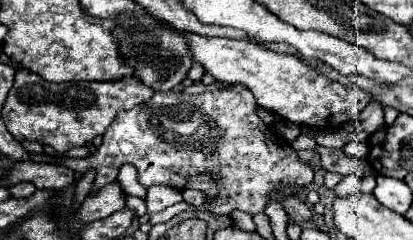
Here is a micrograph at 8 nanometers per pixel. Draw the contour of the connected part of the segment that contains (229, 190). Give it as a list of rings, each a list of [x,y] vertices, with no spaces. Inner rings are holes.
[[[233,86],[231,90],[215,90],[205,94],[183,94],[183,92],[155,92],[147,102],[137,104],[131,110],[117,114],[109,130],[103,134],[103,142],[97,154],[89,158],[70,158],[67,156],[50,156],[47,154],[29,153],[30,160],[37,163],[51,163],[69,166],[79,172],[89,168],[97,170],[93,184],[93,194],[105,184],[117,180],[117,172],[123,164],[133,164],[139,172],[139,184],[151,188],[163,184],[177,190],[199,190],[205,194],[205,208],[213,214],[231,214],[235,210],[257,214],[273,200],[273,192],[285,192],[285,188],[299,188],[313,182],[313,170],[307,162],[301,162],[297,152],[281,136],[273,134],[263,120],[255,114],[255,98],[245,90],[245,86]]]

